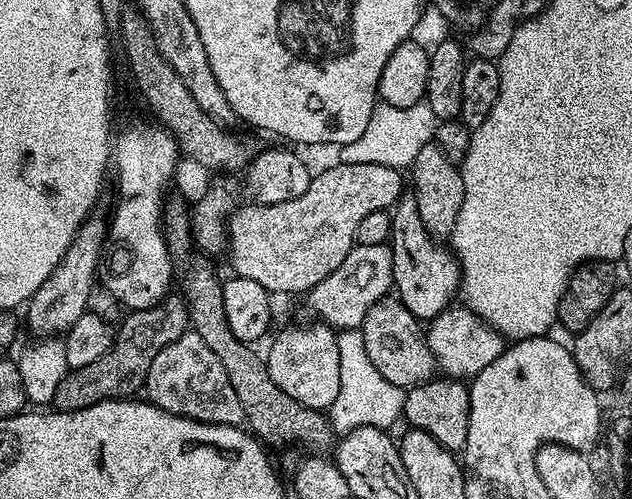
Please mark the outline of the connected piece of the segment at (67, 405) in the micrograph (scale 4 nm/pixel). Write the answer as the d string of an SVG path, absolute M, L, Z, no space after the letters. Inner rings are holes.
M166 295L151 308L138 308L116 329L113 345L101 358L81 369L66 372L53 395L52 407L59 412L74 412L95 406L101 400L133 398L145 387L151 362L165 346L187 332L189 309L180 295Z

